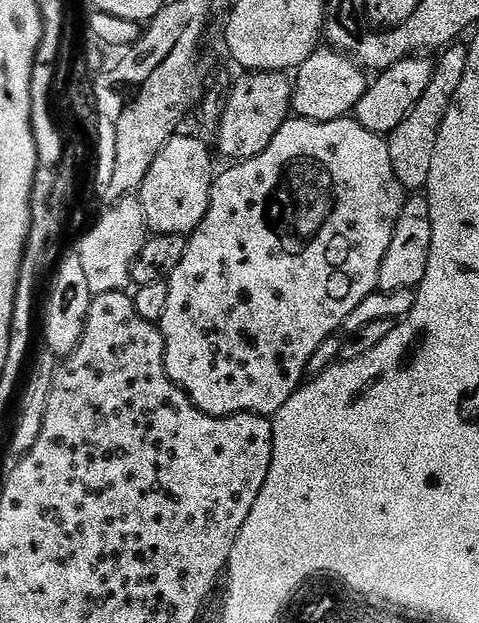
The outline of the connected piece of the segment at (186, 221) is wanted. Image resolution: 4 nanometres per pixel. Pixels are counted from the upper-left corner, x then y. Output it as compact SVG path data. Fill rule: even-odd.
M182 137L171 138L166 147L159 150L140 187L147 224L154 234L189 235L206 215L208 191L212 185L210 177L215 173L214 166L210 163L210 154L200 139Z

